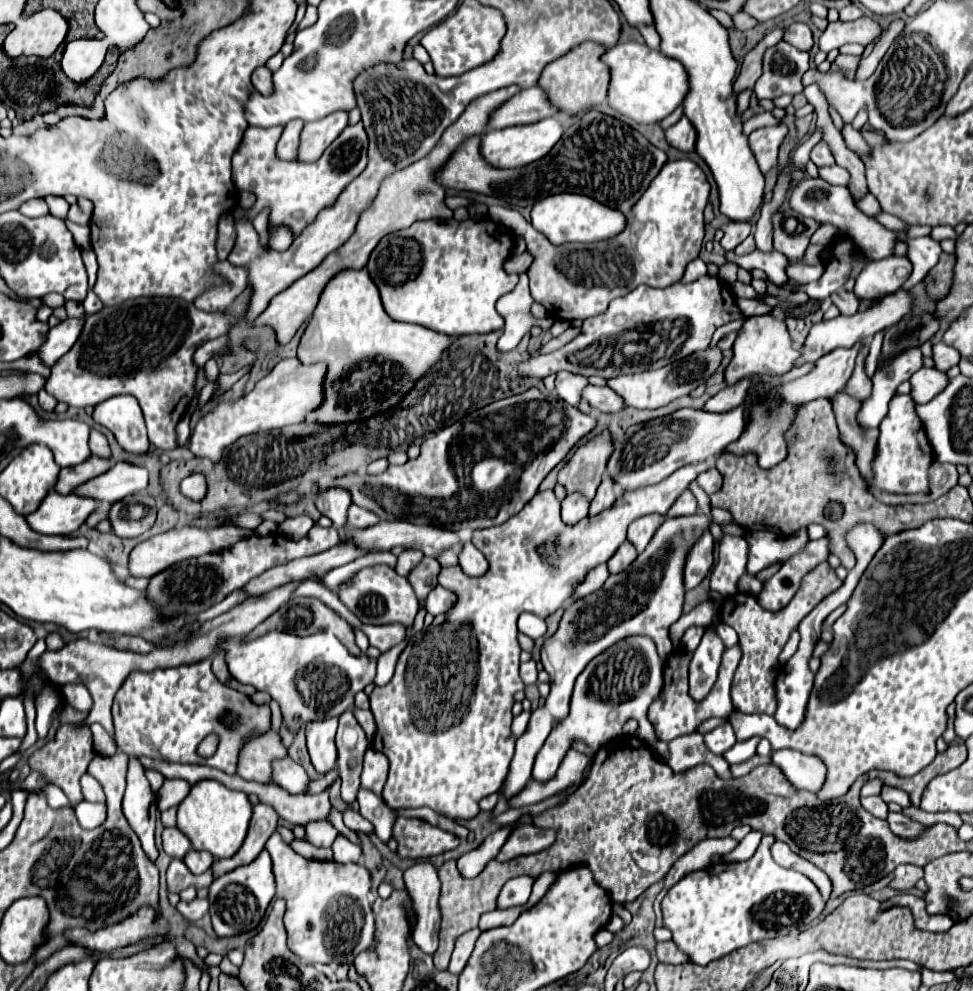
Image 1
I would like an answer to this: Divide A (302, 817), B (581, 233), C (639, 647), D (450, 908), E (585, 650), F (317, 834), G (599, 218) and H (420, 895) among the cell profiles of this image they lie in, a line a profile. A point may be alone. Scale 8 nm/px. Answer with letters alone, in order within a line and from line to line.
A
B G
C
D
E
F
H

